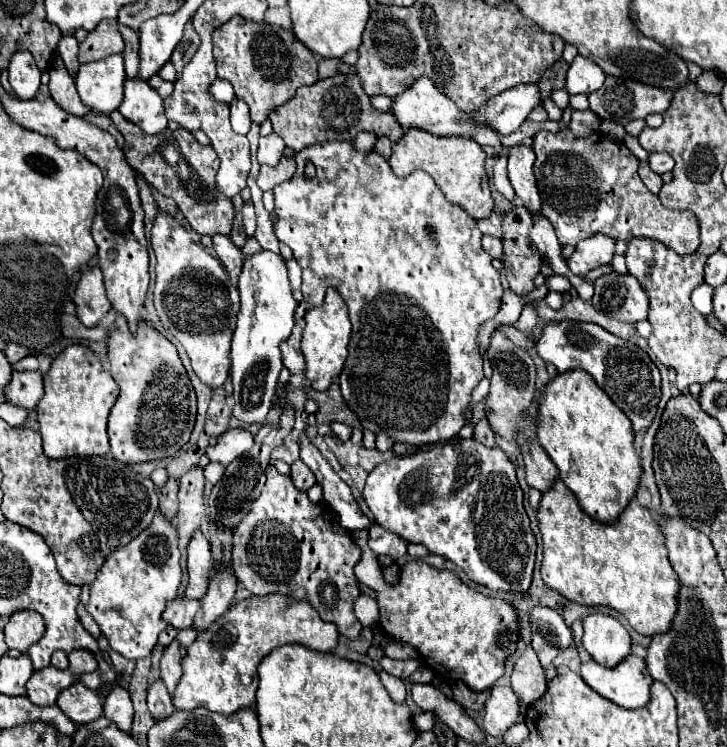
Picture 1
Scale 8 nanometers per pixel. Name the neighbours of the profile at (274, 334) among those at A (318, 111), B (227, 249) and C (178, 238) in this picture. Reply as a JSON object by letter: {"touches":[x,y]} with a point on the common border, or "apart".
{"A":"apart","B":{"touches":[240,270]},"C":{"touches":[234,329]}}

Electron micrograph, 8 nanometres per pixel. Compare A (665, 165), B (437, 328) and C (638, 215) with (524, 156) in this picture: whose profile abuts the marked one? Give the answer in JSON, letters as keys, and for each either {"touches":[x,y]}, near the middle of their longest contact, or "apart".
{"A":"apart","B":"apart","C":{"touches":[536,180]}}

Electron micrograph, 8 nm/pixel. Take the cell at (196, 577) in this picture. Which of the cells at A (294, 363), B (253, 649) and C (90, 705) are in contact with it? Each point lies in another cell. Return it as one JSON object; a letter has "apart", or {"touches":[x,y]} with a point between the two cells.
{"A":"apart","B":"apart","C":"apart"}

